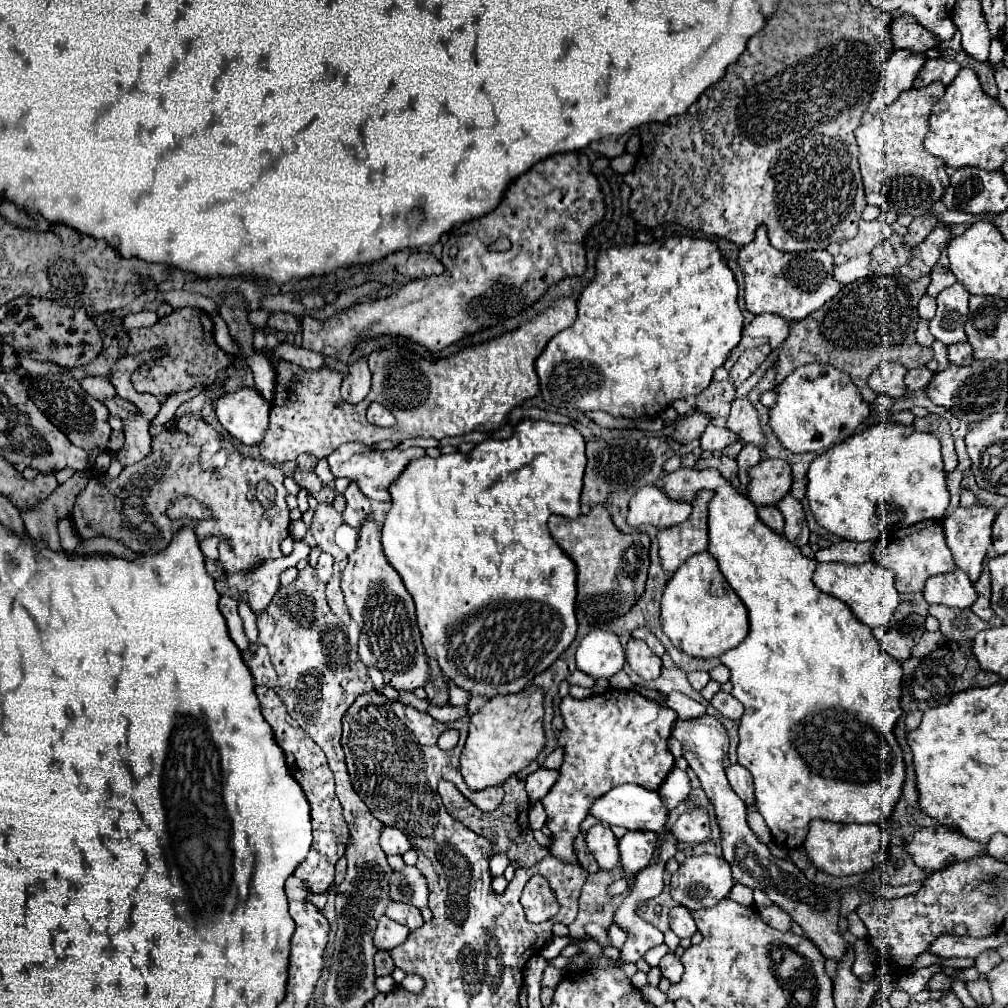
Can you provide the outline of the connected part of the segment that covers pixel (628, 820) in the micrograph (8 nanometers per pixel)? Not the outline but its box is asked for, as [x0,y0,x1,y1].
[589,783,669,835]

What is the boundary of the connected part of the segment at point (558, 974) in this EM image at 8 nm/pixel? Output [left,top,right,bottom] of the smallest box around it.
[541,967,563,989]

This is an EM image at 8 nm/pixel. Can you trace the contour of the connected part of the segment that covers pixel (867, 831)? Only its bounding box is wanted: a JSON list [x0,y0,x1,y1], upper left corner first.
[803,821,883,875]

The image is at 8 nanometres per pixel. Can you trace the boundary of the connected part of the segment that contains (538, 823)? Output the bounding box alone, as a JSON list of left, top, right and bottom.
[529,801,545,829]

